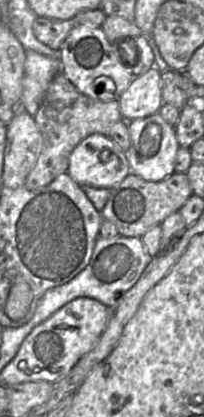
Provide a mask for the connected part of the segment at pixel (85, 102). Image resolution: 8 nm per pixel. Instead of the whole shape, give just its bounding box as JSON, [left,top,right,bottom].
[25,72,122,190]

